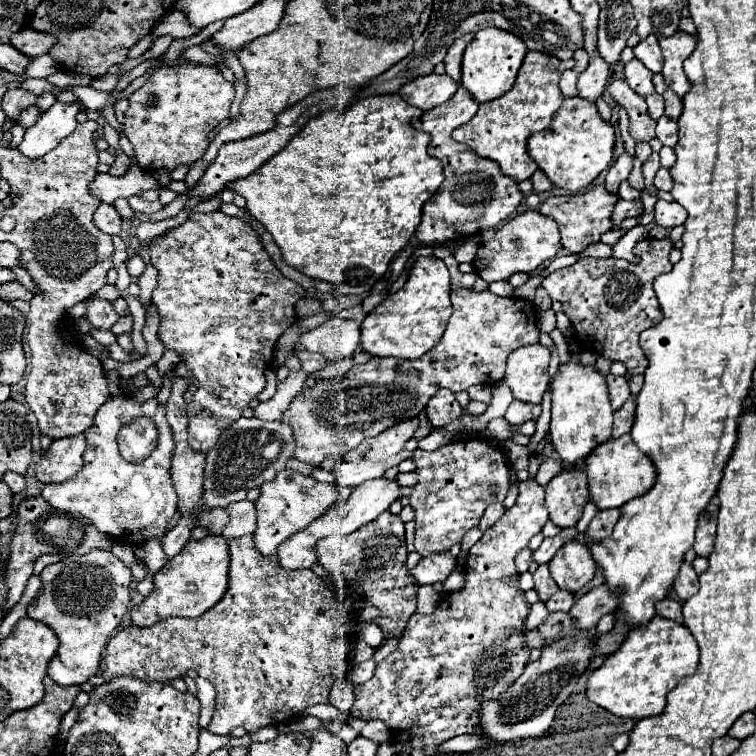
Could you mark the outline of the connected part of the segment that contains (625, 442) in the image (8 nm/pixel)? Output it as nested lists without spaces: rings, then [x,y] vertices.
[[[623,435],[619,439],[609,439],[599,449],[591,451],[591,457],[585,461],[587,471],[587,489],[591,501],[597,505],[597,509],[609,509],[609,507],[621,507],[633,497],[643,495],[649,491],[649,487],[655,481],[655,467],[651,465],[651,459],[643,455],[629,435]]]

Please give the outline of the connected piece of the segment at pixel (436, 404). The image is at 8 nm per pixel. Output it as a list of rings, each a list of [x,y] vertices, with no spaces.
[[[439,389],[439,393],[435,393],[435,397],[431,397],[431,401],[427,403],[427,419],[435,429],[441,429],[445,425],[449,425],[453,419],[457,419],[463,413],[463,407],[457,403],[455,395],[447,389]]]

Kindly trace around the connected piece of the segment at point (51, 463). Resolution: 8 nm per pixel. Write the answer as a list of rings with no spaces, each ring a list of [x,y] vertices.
[[[85,435],[63,437],[51,443],[51,447],[43,453],[37,463],[37,479],[41,483],[63,483],[83,467],[83,451],[85,451]]]

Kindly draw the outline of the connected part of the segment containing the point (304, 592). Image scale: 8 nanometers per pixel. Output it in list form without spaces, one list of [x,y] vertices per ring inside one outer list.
[[[253,535],[229,539],[229,553],[229,587],[217,605],[197,619],[167,617],[153,627],[125,627],[107,643],[103,671],[107,683],[117,677],[169,683],[171,679],[185,677],[189,669],[197,671],[199,677],[205,677],[217,689],[215,715],[207,727],[215,735],[229,735],[233,727],[245,727],[253,733],[265,725],[287,723],[299,717],[307,707],[327,703],[333,683],[345,677],[349,669],[349,643],[343,639],[339,643],[339,627],[343,627],[339,611],[345,609],[339,595],[331,593],[331,585],[311,569],[283,569],[277,557],[267,557],[257,551]]]

